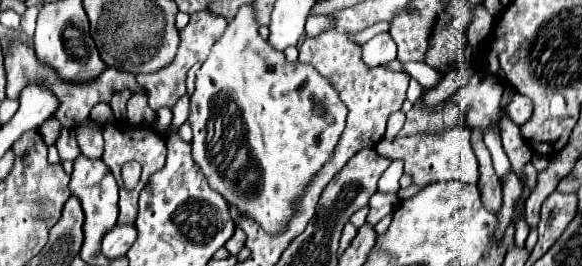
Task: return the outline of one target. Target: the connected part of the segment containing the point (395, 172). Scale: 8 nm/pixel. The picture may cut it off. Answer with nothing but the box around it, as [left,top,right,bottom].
[379,161,403,193]

